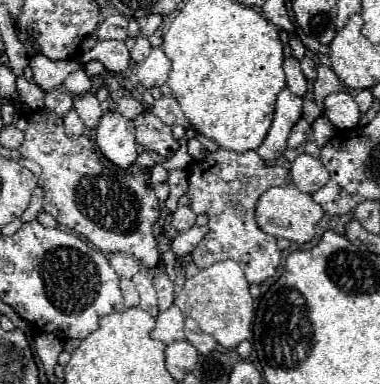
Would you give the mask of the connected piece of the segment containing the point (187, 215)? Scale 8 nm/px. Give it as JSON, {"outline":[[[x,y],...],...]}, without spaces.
{"outline":[[[179,206],[177,210],[175,210],[175,214],[173,214],[173,226],[177,228],[177,230],[189,230],[191,226],[195,226],[195,212],[189,208],[189,206]]]}

